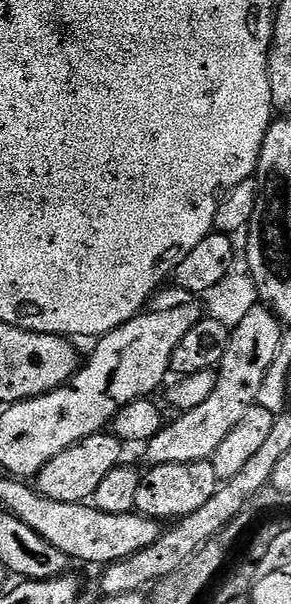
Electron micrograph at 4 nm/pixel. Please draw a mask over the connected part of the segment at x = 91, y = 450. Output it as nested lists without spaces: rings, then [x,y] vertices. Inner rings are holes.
[[[104,431],[87,436],[79,444],[63,449],[61,455],[49,459],[45,467],[37,475],[37,488],[41,495],[49,499],[57,499],[57,503],[77,503],[82,505],[94,498],[97,487],[109,471],[113,471],[124,460],[124,442],[114,432]]]

